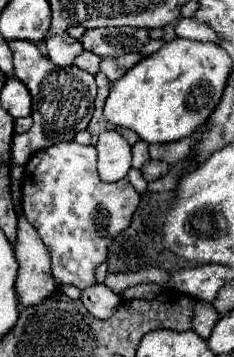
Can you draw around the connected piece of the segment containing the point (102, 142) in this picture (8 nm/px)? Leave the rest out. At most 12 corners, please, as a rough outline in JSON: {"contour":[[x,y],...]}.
{"contour":[[117,131],[97,139],[99,177],[119,181],[131,169],[131,147]]}

